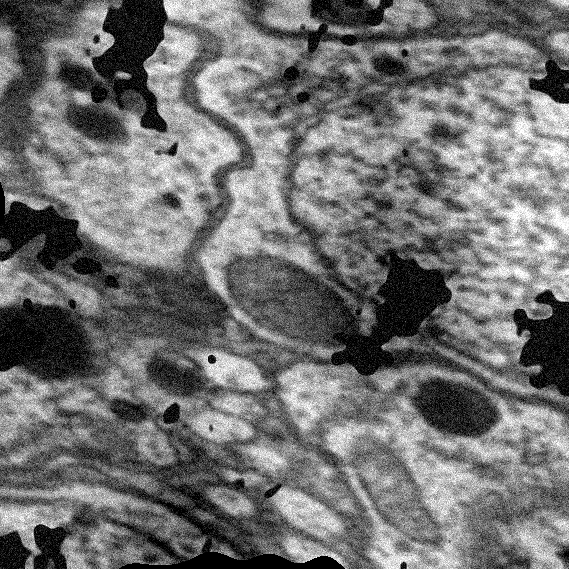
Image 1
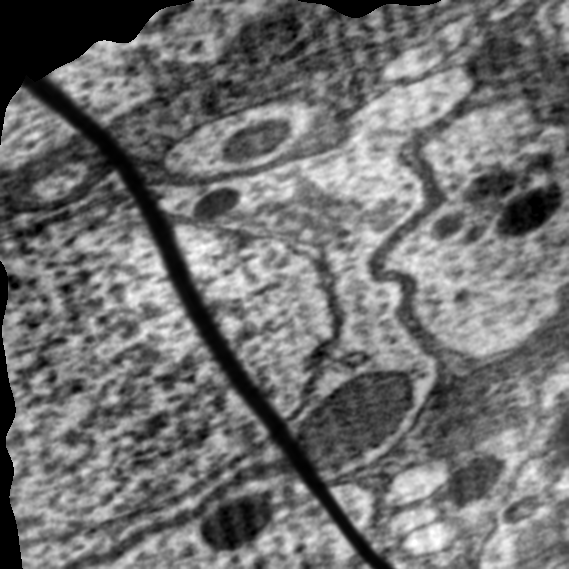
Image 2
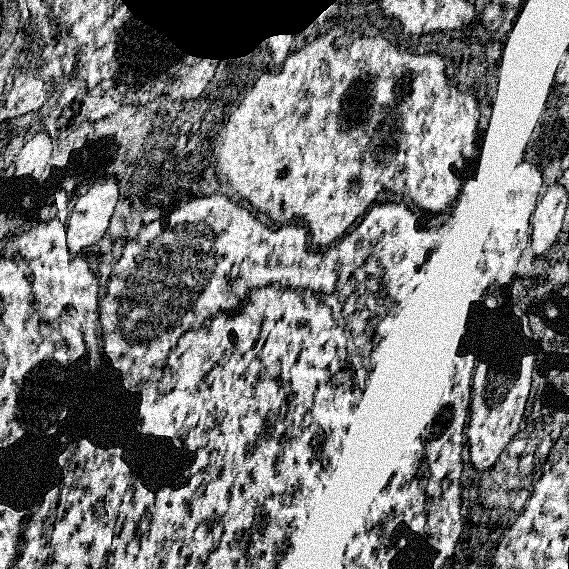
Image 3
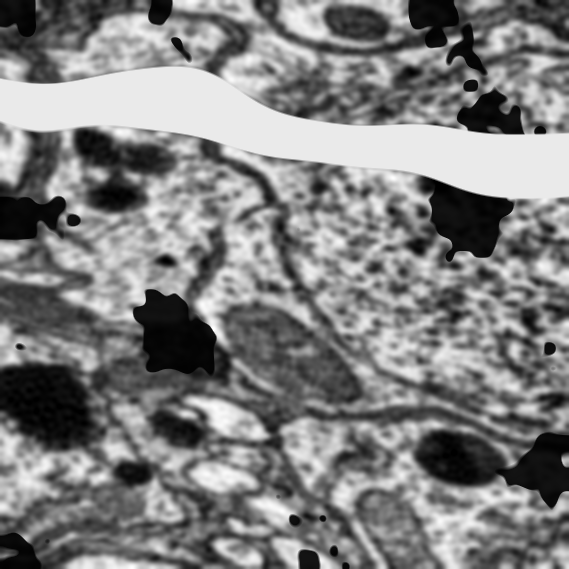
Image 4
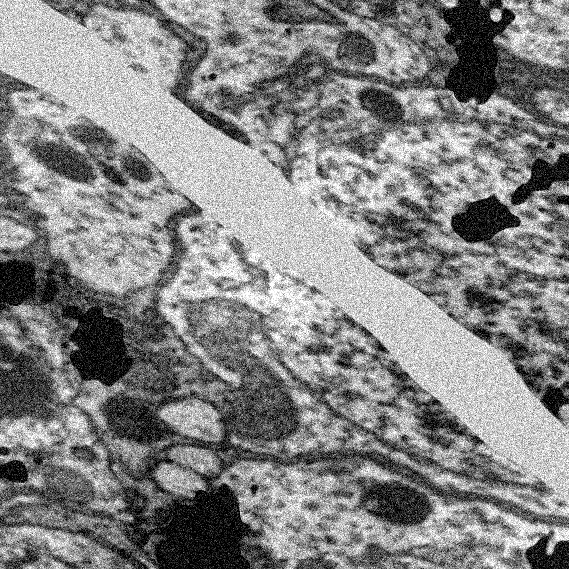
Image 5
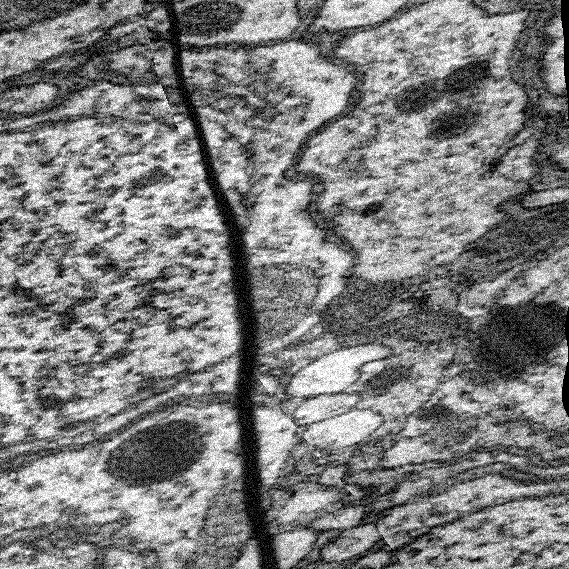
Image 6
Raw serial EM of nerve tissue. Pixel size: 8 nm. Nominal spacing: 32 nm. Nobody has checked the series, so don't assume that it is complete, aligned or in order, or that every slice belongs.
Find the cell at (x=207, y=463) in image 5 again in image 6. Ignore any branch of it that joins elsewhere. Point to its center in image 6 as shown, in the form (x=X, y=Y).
(x=321, y=407)

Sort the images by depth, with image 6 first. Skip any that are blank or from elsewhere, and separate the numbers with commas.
6, 4, 1, 3, 2, 5

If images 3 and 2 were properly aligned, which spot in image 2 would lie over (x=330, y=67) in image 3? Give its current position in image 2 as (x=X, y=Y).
(x=567, y=233)

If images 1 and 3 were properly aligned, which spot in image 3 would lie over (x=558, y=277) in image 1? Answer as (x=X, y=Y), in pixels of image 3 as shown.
(x=169, y=549)

